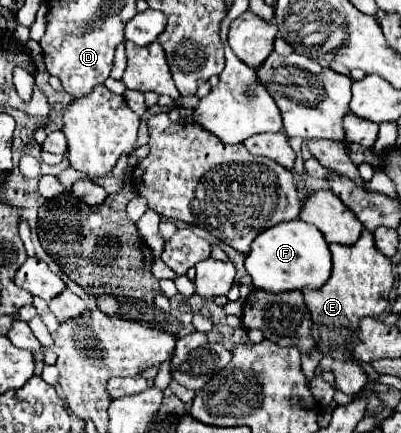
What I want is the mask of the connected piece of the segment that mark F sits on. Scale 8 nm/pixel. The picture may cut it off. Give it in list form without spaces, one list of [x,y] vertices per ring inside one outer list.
[[[300,218],[276,224],[262,232],[250,248],[250,254],[244,262],[252,284],[258,290],[266,292],[288,292],[288,290],[302,290],[302,288],[318,288],[326,284],[332,270],[332,256],[328,250],[326,240],[322,238],[320,230],[312,224],[302,222]]]

